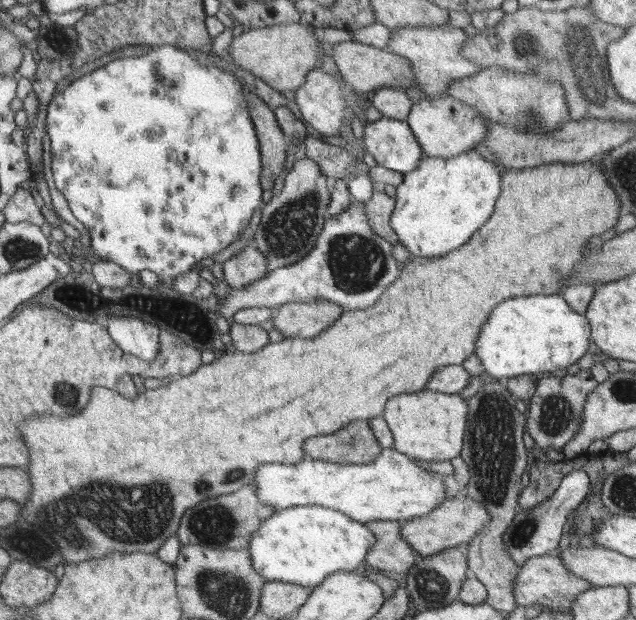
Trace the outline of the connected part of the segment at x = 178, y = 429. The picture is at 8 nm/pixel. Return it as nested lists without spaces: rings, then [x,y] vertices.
[[[598,157],[587,160],[583,164],[546,164],[533,168],[507,168],[503,170],[501,178],[503,192],[496,200],[493,214],[482,227],[479,227],[472,234],[465,246],[454,249],[448,255],[409,259],[401,265],[399,276],[386,288],[386,291],[382,293],[374,305],[366,309],[350,310],[343,313],[334,325],[331,325],[329,329],[325,329],[316,337],[304,340],[302,338],[285,337],[282,341],[269,343],[266,347],[254,353],[244,353],[230,349],[219,359],[216,358],[209,364],[202,363],[194,373],[184,377],[172,377],[172,382],[168,382],[168,384],[164,382],[162,387],[145,390],[134,397],[126,397],[125,395],[122,397],[123,394],[119,394],[117,391],[97,386],[92,391],[92,395],[96,395],[96,397],[92,397],[89,401],[92,405],[88,405],[88,409],[84,409],[78,415],[72,415],[72,417],[66,417],[66,419],[52,417],[52,415],[40,415],[40,417],[32,417],[28,421],[26,419],[18,421],[19,433],[24,437],[24,445],[27,445],[28,453],[30,453],[30,467],[25,466],[25,468],[28,471],[30,481],[32,481],[31,496],[26,504],[22,504],[20,520],[23,519],[48,533],[58,543],[66,564],[91,560],[94,557],[110,555],[112,552],[156,554],[170,537],[177,535],[184,511],[187,512],[188,509],[199,505],[208,497],[232,494],[239,488],[252,485],[252,480],[246,477],[246,473],[256,471],[260,465],[266,465],[266,463],[286,465],[299,463],[303,460],[304,441],[308,437],[330,435],[332,432],[342,429],[351,421],[368,420],[382,416],[385,405],[391,397],[401,393],[424,390],[425,385],[431,379],[431,375],[439,367],[444,367],[445,364],[458,365],[464,363],[466,357],[475,354],[476,340],[479,339],[482,325],[486,325],[492,309],[498,303],[512,297],[520,297],[520,295],[535,296],[536,294],[552,295],[561,293],[566,288],[563,287],[561,279],[573,275],[573,269],[577,265],[580,268],[584,260],[584,253],[586,253],[589,245],[588,241],[594,235],[598,237],[606,231],[615,229],[619,220],[618,217],[620,217],[618,195],[612,189],[612,185],[608,183],[608,179],[604,177]]]

